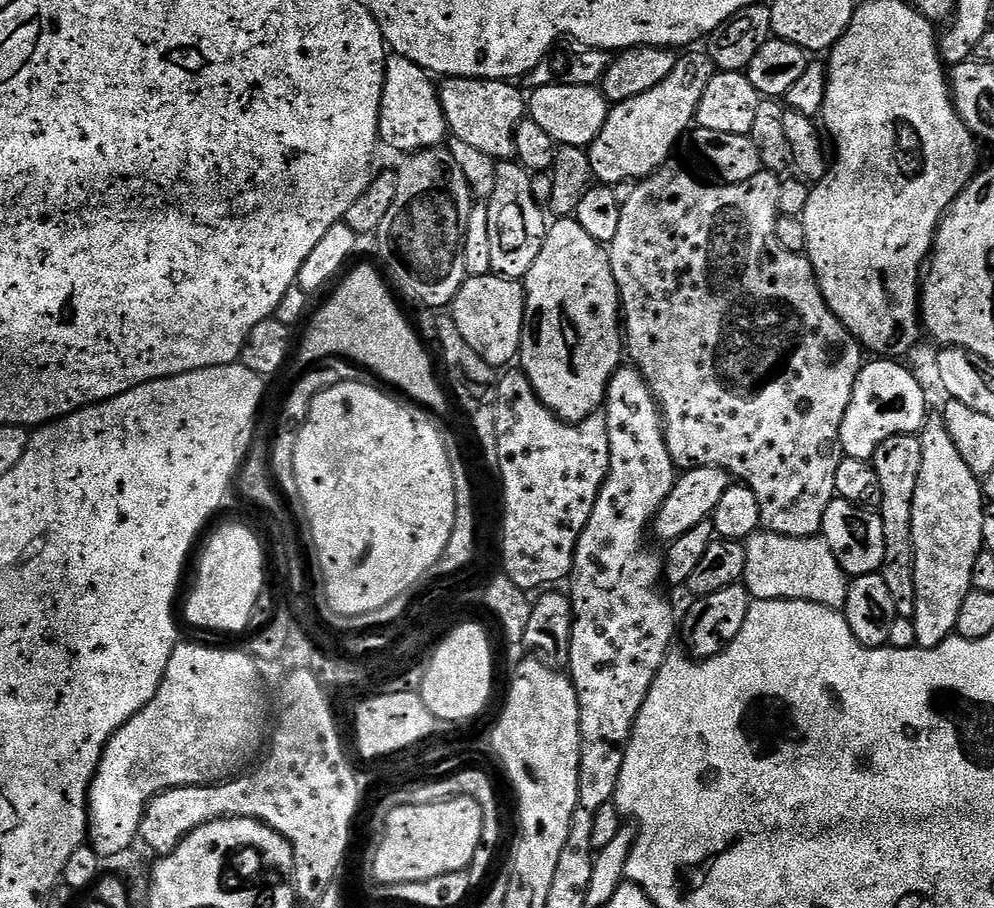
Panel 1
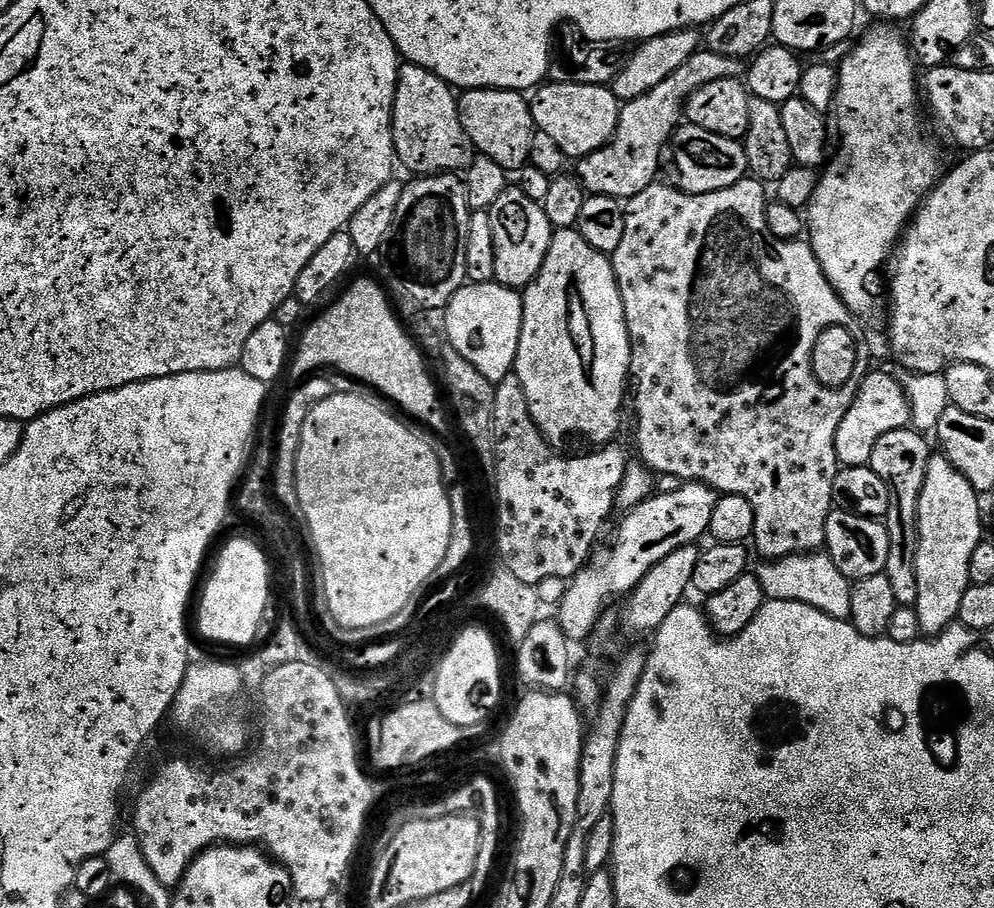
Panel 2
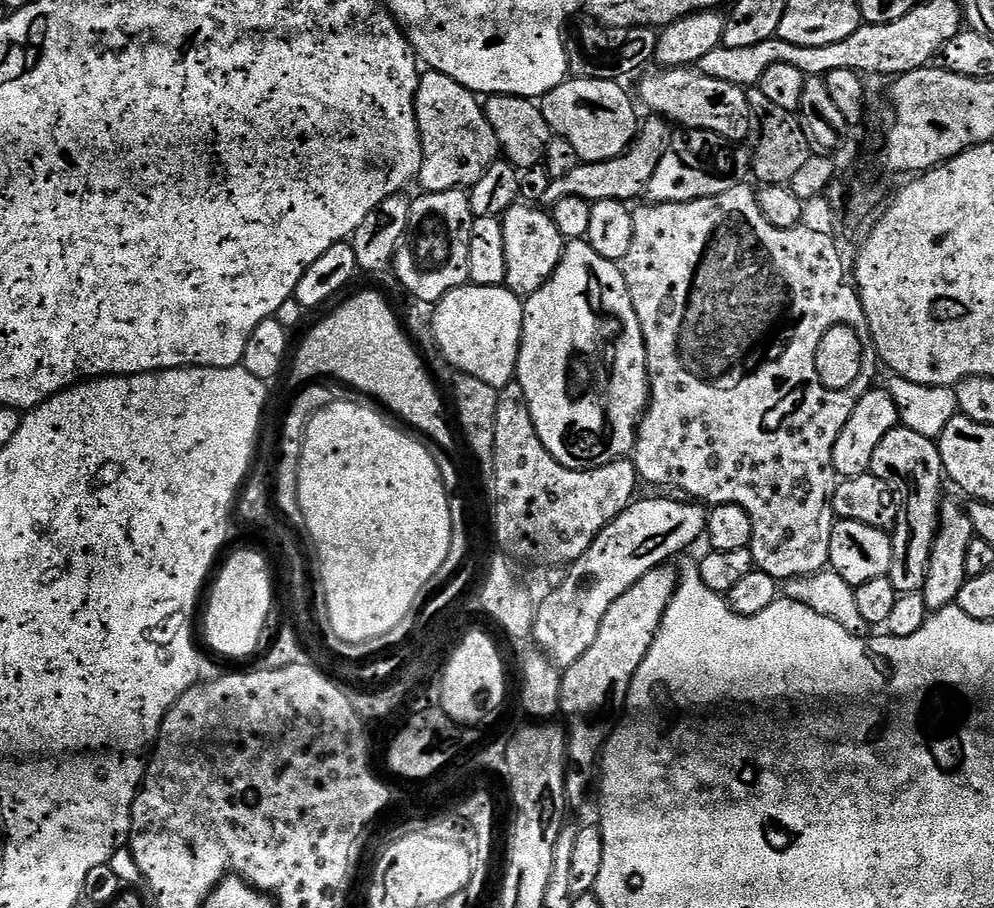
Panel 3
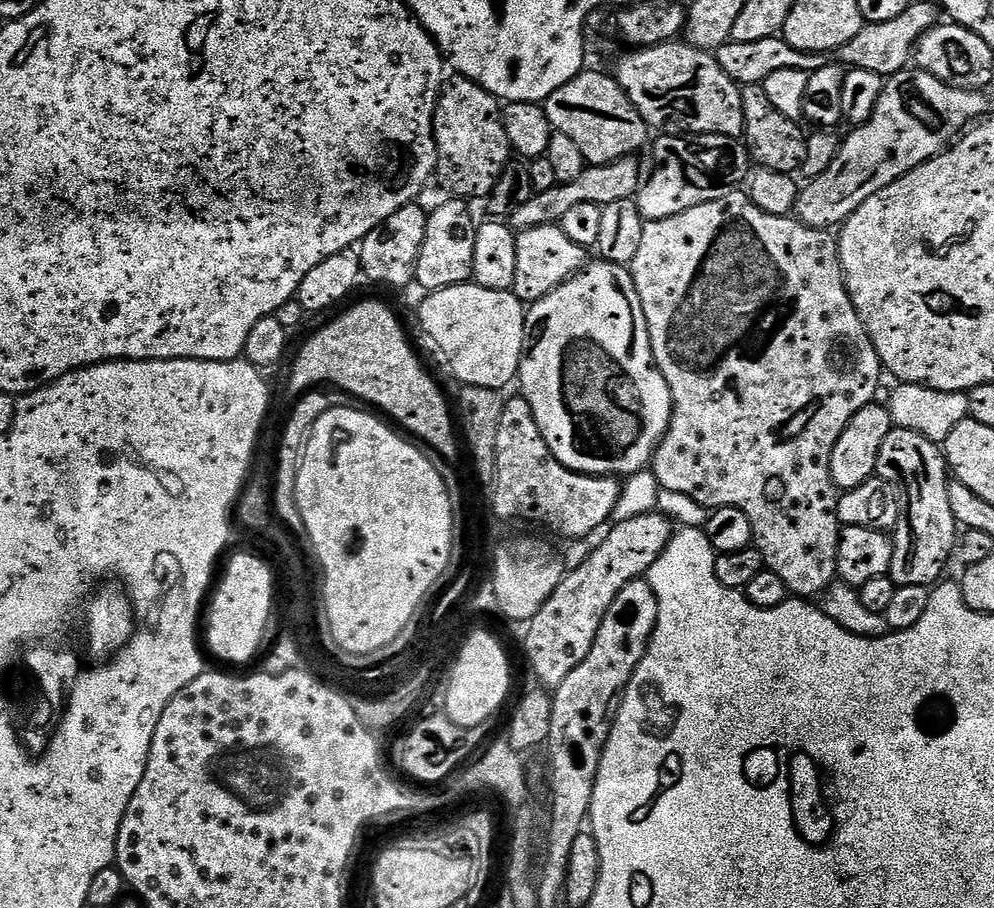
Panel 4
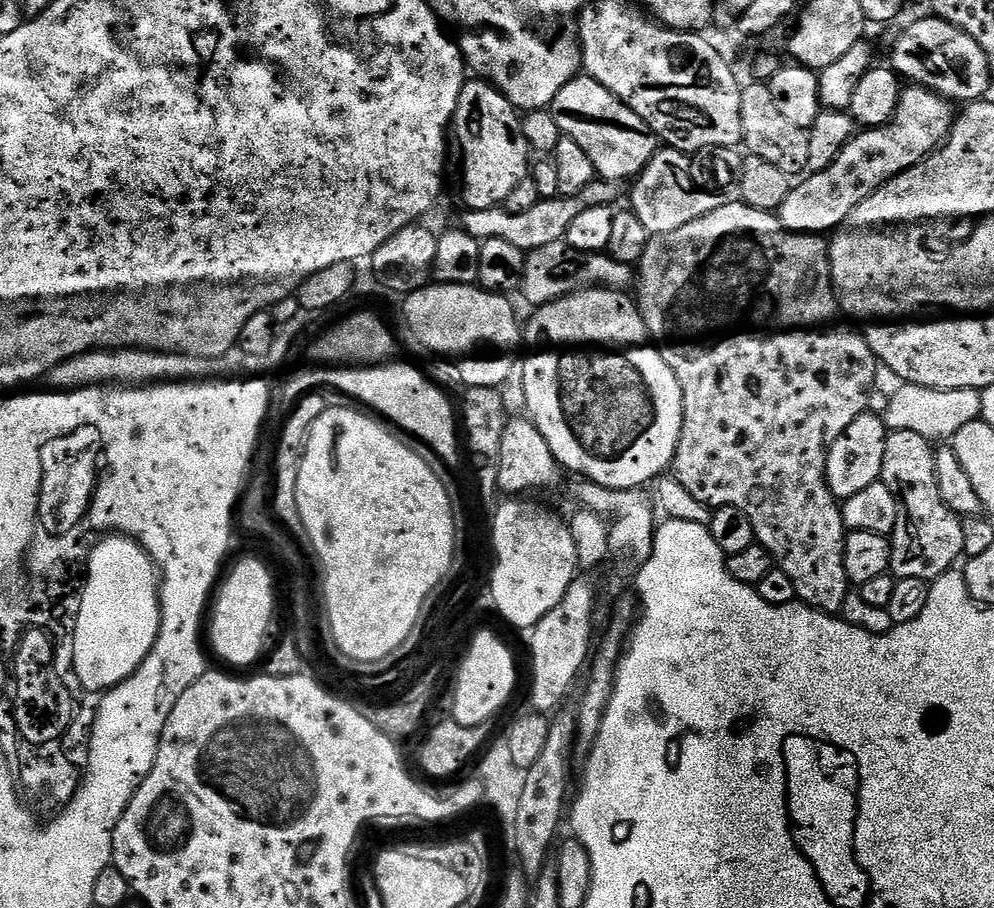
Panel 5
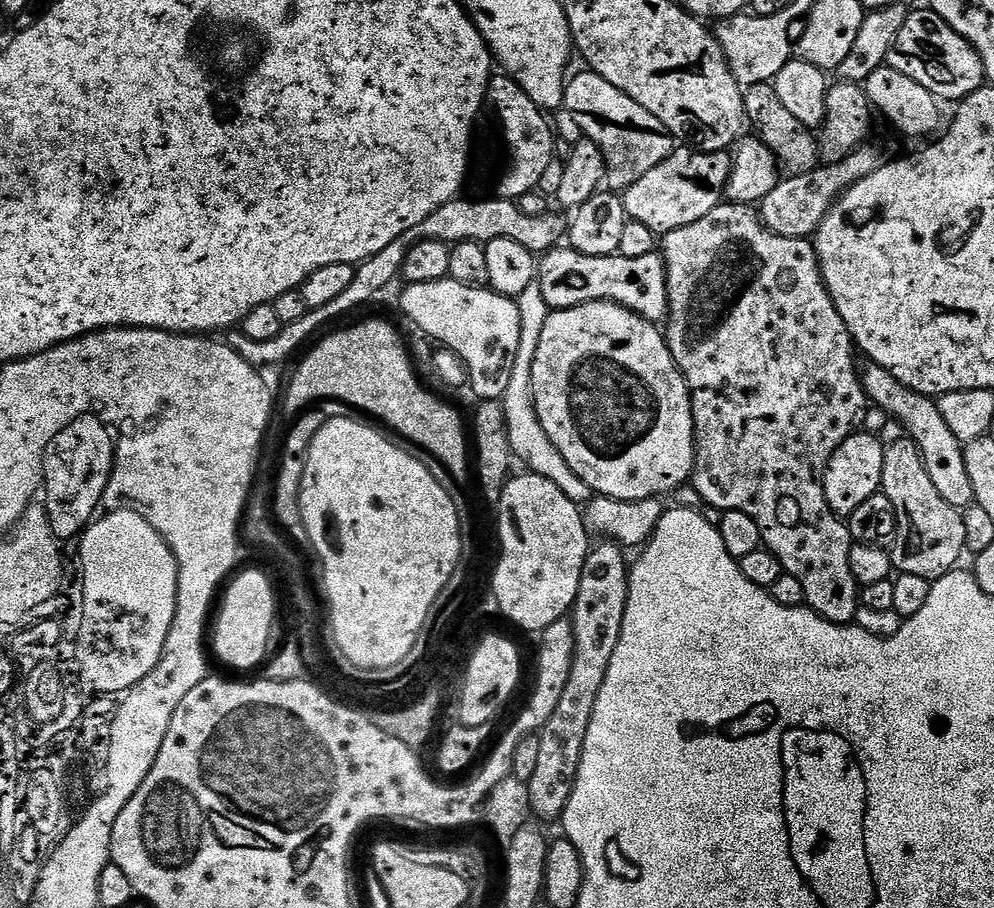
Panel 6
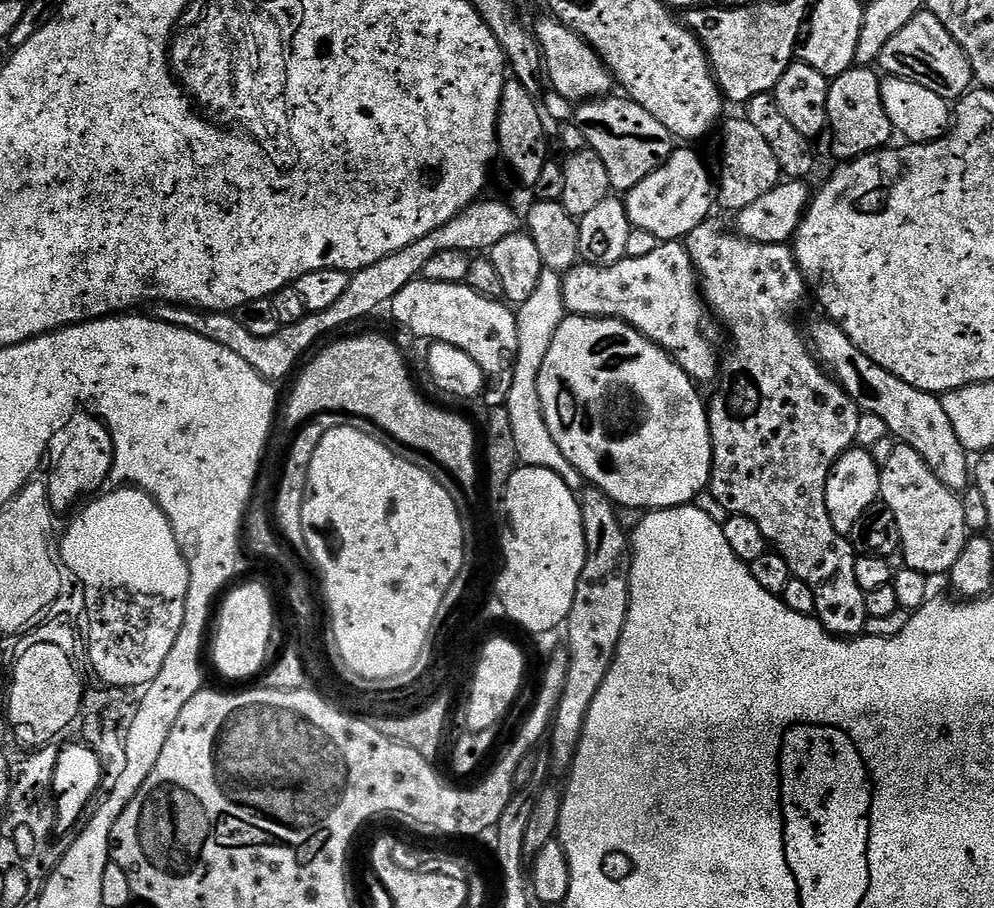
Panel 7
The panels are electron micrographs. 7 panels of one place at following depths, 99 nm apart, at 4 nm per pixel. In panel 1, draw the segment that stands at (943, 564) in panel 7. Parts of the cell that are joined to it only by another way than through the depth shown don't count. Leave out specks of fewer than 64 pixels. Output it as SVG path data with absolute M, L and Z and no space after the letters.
M919 435L886 438L873 454L871 465L882 482L882 502L878 509L886 534L886 558L880 567L880 575L886 578L886 586L894 597L897 616L913 619L915 614L915 547L911 536L911 507L914 505L915 486L922 469L922 442Z

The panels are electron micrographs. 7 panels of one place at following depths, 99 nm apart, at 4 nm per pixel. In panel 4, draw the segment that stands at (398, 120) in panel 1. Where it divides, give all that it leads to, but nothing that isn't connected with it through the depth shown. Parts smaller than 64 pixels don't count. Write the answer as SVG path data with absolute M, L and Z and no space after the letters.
M465 76L445 83L436 113L432 119L432 136L436 139L436 166L439 179L448 183L453 197L491 196L500 177L509 171L508 159L513 159L512 143L508 141L501 101L491 96L481 84Z

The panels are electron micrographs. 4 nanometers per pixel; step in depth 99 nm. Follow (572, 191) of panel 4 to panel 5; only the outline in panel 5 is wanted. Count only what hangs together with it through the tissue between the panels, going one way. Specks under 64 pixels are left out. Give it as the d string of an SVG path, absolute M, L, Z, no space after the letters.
M596 179L584 190L578 190L573 196L549 196L542 198L530 210L525 212L507 212L502 206L487 208L486 210L467 209L464 217L458 220L459 227L469 232L475 240L481 242L502 238L506 242L514 242L518 250L524 253L534 251L547 244L559 244L565 239L570 230L570 222L582 214L582 210L590 210L590 206L612 206L620 196L621 185L615 180Z

